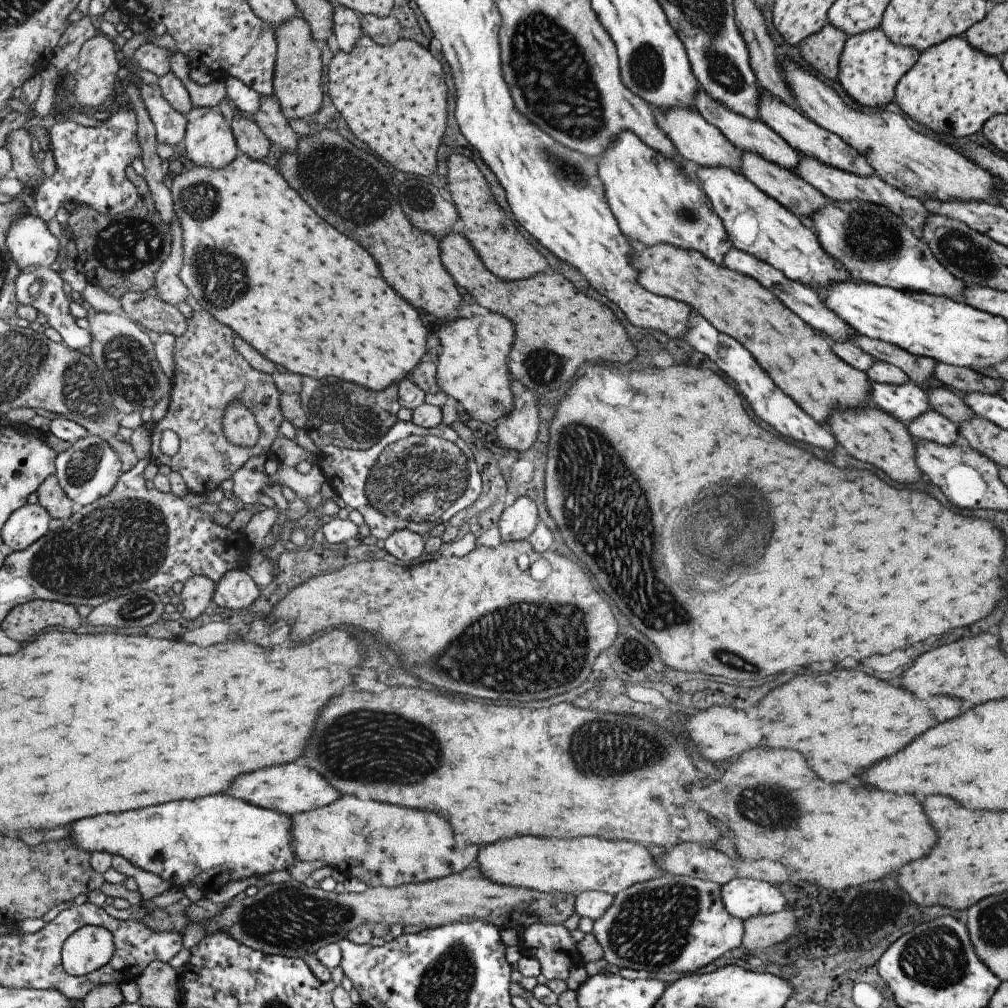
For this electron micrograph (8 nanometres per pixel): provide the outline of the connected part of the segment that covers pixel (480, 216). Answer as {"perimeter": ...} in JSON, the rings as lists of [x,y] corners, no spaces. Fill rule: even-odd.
{"perimeter":[[[451,154],[447,158],[446,166],[446,189],[453,200],[458,219],[463,222],[461,234],[474,248],[485,268],[504,281],[541,274],[545,270],[545,258],[515,229],[511,218],[495,202],[475,164],[461,154]]]}

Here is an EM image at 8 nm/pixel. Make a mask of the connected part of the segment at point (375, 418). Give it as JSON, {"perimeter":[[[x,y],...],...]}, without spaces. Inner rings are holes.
{"perimeter":[[[303,378],[298,392],[305,413],[303,429],[318,451],[333,445],[342,449],[368,449],[395,424],[398,403],[397,384],[388,384],[380,391],[367,390],[351,382],[323,378]]]}

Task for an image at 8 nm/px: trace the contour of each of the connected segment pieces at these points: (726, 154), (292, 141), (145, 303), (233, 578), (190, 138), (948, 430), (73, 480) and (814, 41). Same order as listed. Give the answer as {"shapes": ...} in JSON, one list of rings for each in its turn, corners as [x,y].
{"shapes":[[[[681,106],[663,111],[657,107],[652,107],[652,113],[657,126],[669,137],[675,152],[681,158],[691,160],[700,167],[723,167],[733,172],[739,172],[742,152],[732,146],[715,126],[705,122],[696,109],[691,110]]],[[[275,95],[260,96],[253,118],[259,130],[282,151],[293,152],[296,149],[298,135],[289,127]]],[[[125,293],[118,298],[119,311],[133,325],[139,325],[153,337],[181,336],[186,329],[184,316],[173,305],[145,293]]],[[[241,567],[231,569],[215,583],[212,601],[219,608],[241,610],[257,598],[260,589]]],[[[192,106],[184,117],[186,125],[180,147],[185,150],[183,157],[193,162],[194,166],[220,169],[226,167],[239,154],[232,130],[218,109]]],[[[931,408],[906,424],[913,440],[929,441],[941,446],[958,444],[959,426],[937,414]]],[[[88,434],[79,442],[71,444],[69,449],[56,454],[54,460],[56,471],[53,474],[63,492],[75,504],[84,507],[111,492],[117,477],[121,474],[120,466],[118,454],[109,446],[109,443],[98,435]]],[[[828,22],[815,34],[798,42],[799,54],[819,74],[835,79],[838,73],[838,58],[848,36]]]]}

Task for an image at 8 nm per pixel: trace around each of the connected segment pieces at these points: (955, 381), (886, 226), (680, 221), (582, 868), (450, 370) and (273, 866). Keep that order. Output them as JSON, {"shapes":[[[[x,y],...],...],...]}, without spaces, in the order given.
{"shapes":[[[[935,363],[933,377],[937,378],[943,387],[965,393],[997,395],[1002,387],[1000,379],[985,376],[969,367],[956,367],[945,363]]],[[[857,199],[845,202],[829,201],[809,218],[817,230],[816,237],[821,248],[824,248],[829,256],[838,260],[850,274],[850,278],[856,282],[902,291],[923,291],[928,295],[941,295],[955,300],[961,298],[966,288],[962,280],[954,277],[935,260],[927,243],[923,242],[919,235],[911,232],[910,228],[906,227],[888,208]]],[[[623,131],[618,134],[617,140],[606,149],[602,157],[597,159],[596,174],[603,183],[608,207],[617,221],[619,230],[631,243],[645,247],[667,243],[680,249],[697,251],[717,266],[722,265],[724,255],[733,246],[720,218],[710,209],[704,192],[697,188],[680,165],[643,144],[632,132]]],[[[517,836],[487,844],[477,852],[477,868],[491,882],[510,887],[523,887],[540,893],[603,891],[615,896],[633,883],[642,883],[663,874],[643,845],[632,841],[577,838],[555,840],[537,836]]],[[[488,311],[486,314],[445,319],[442,325],[436,326],[435,333],[439,338],[439,352],[436,366],[436,383],[439,391],[454,398],[463,410],[475,420],[494,424],[497,418],[505,416],[512,407],[510,391],[510,372],[507,368],[507,353],[513,342],[513,326],[505,316]]],[[[227,794],[205,796],[199,800],[177,800],[115,816],[101,814],[93,818],[81,818],[69,826],[68,834],[67,837],[78,849],[89,854],[108,852],[119,855],[133,866],[169,881],[171,890],[180,892],[187,884],[199,886],[204,893],[216,891],[228,881],[285,870],[295,859],[290,845],[290,818],[287,815],[231,798]]]]}

